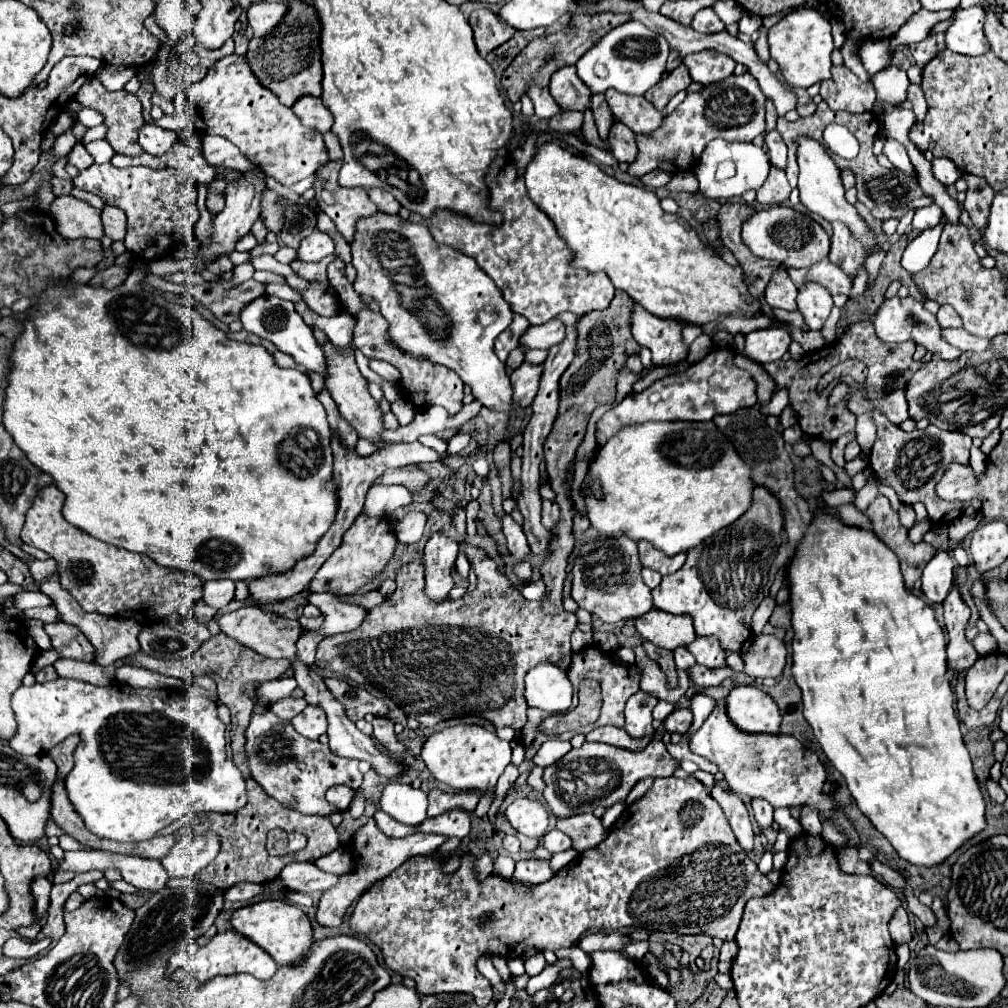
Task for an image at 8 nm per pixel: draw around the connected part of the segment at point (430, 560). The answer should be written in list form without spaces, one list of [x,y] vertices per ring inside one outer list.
[[[433,534],[423,552],[425,564],[425,596],[433,602],[445,600],[449,590],[453,588],[451,568],[455,566],[457,558],[457,540]]]

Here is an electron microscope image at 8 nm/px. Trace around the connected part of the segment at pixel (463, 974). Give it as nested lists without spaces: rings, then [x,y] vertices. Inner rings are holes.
[[[693,776],[655,778],[653,786],[635,802],[635,806],[639,812],[627,810],[623,814],[625,822],[621,818],[599,848],[585,850],[561,872],[553,874],[551,880],[537,884],[537,888],[525,888],[495,874],[479,880],[475,876],[477,856],[471,852],[461,856],[459,868],[451,874],[443,872],[447,856],[441,856],[439,850],[427,856],[413,856],[413,860],[407,860],[399,870],[375,882],[359,896],[355,910],[349,916],[349,926],[353,932],[369,938],[381,948],[387,968],[403,978],[413,978],[417,992],[465,992],[473,994],[475,1002],[481,1006],[493,1000],[489,980],[477,970],[477,962],[483,956],[515,958],[521,956],[525,948],[569,948],[591,928],[613,932],[617,928],[635,926],[643,930],[709,934],[721,940],[735,940],[747,900],[753,896],[767,896],[775,886],[737,844],[721,806]]]

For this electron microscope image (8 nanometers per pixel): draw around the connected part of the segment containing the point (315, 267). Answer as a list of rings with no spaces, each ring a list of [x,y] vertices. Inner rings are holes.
[[[331,254],[331,256],[327,256],[327,258],[319,260],[319,262],[303,262],[303,260],[293,260],[293,262],[291,262],[291,270],[293,270],[297,276],[301,276],[301,278],[305,278],[305,280],[309,280],[309,282],[329,284],[325,268],[327,268],[329,260],[333,260],[333,258],[335,258],[335,254]]]

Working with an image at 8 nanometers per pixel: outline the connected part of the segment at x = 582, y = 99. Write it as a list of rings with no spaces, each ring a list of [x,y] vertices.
[[[565,66],[551,76],[551,96],[561,104],[563,110],[585,110],[591,106],[591,92],[581,84],[573,66]]]

